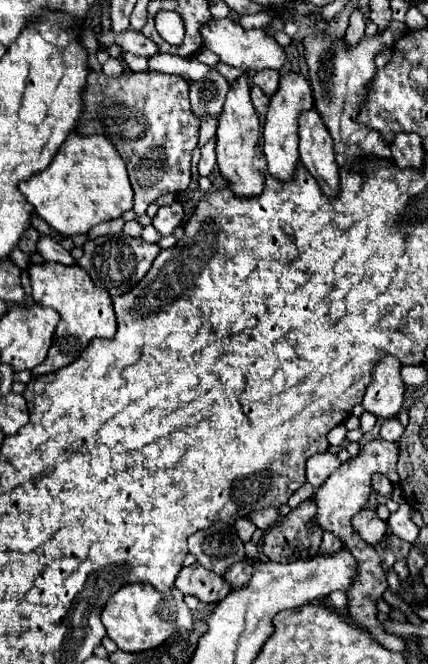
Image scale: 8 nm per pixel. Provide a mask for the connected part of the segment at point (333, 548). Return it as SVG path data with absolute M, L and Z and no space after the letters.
M325 532L319 552L337 552L339 548L343 548L343 542L333 532Z

